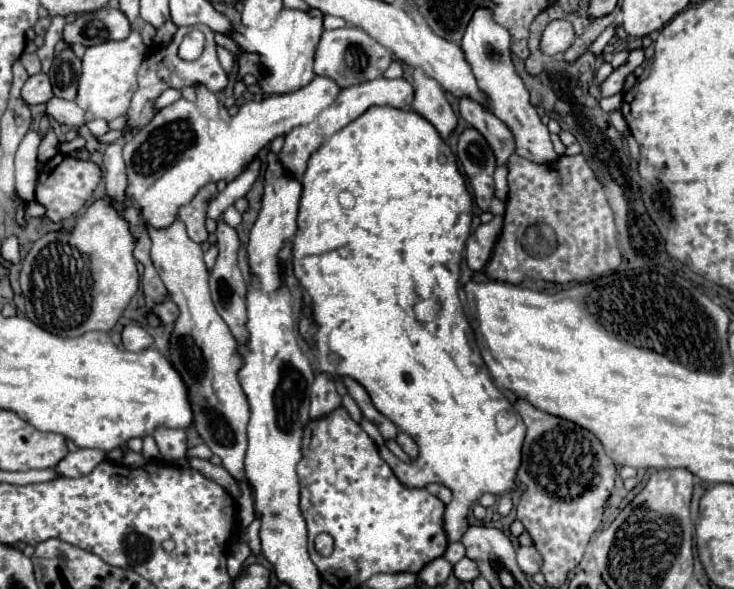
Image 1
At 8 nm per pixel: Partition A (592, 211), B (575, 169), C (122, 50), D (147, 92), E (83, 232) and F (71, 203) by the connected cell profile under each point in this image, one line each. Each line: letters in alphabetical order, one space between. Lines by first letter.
A B
C
D
E
F

